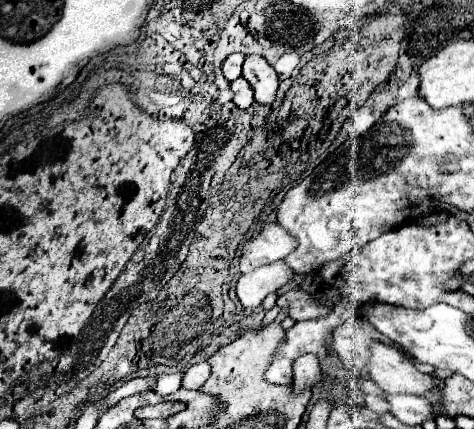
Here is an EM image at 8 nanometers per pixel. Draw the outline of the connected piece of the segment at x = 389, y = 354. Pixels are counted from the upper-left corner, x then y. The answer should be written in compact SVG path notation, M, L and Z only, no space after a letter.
M374 344L370 374L372 380L389 394L426 396L438 386L438 380L432 374L422 374L398 348L386 344Z

